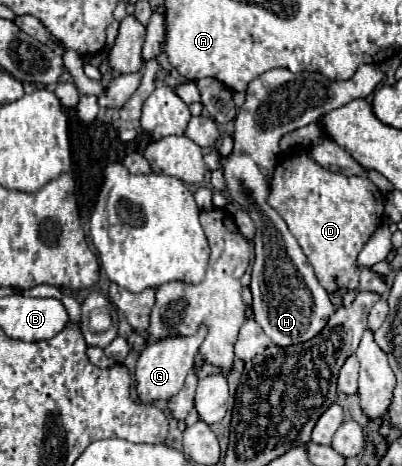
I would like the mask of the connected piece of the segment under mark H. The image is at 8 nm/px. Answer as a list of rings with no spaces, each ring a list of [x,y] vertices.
[[[372,64],[360,66],[346,82],[334,82],[314,72],[294,74],[286,68],[276,68],[248,84],[246,102],[238,108],[238,116],[234,120],[234,150],[230,156],[220,156],[220,168],[224,172],[230,198],[250,214],[256,226],[252,240],[256,254],[250,284],[254,296],[252,310],[254,320],[276,346],[286,348],[290,344],[312,340],[336,310],[286,222],[266,202],[270,194],[270,180],[278,164],[280,138],[310,122],[318,122],[322,114],[340,108],[354,98],[366,98],[374,92],[382,78],[382,70]]]

